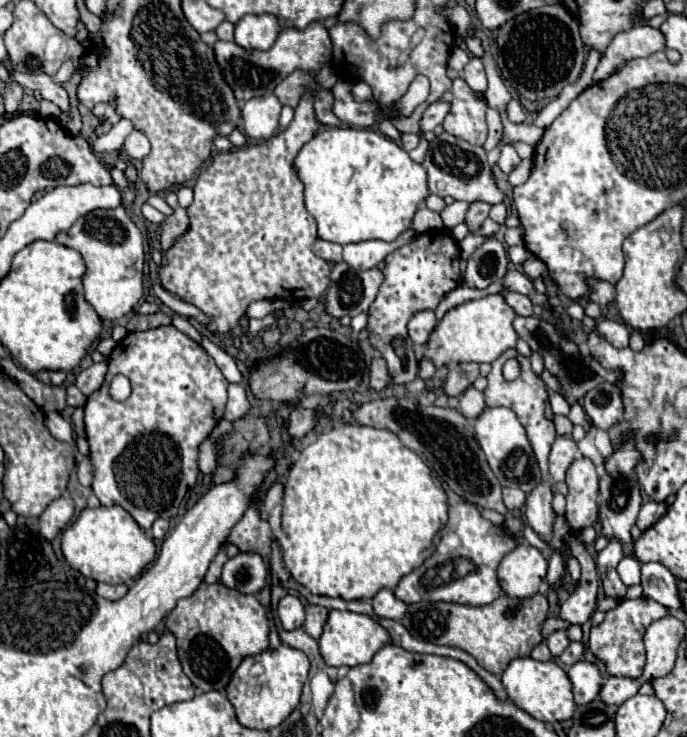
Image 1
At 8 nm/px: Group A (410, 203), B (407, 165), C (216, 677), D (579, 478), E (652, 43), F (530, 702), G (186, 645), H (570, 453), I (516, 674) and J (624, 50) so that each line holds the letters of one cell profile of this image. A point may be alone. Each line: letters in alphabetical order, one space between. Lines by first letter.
A B
C G
D
E J
F I
H

